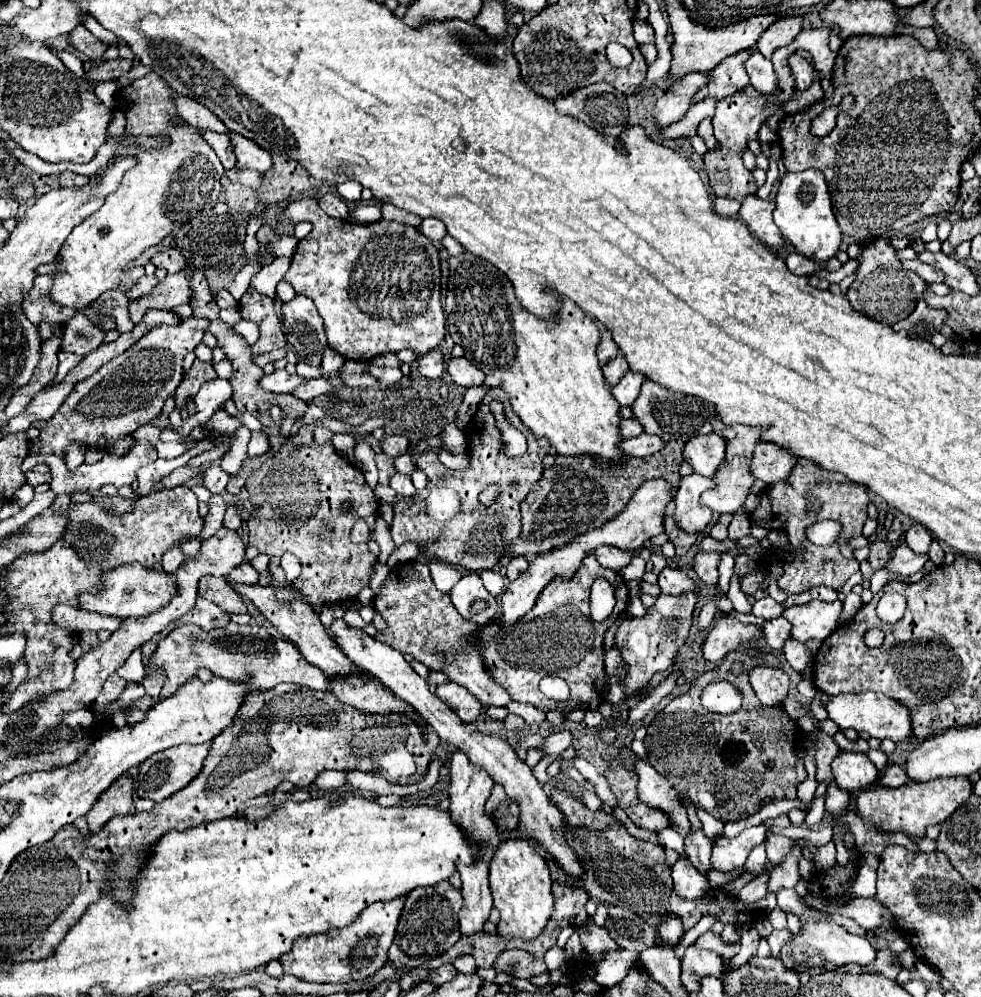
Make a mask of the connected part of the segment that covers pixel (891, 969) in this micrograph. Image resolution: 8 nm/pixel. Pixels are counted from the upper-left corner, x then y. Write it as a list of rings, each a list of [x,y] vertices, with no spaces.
[[[882,950],[882,952],[878,952],[876,960],[874,960],[872,964],[868,964],[868,966],[848,964],[848,966],[842,966],[842,968],[838,968],[838,970],[846,970],[846,972],[850,972],[850,974],[862,974],[862,972],[864,972],[864,974],[868,974],[868,972],[880,972],[880,974],[884,974],[886,978],[894,980],[894,978],[900,974],[902,966],[894,962],[894,954],[892,954],[890,950]]]

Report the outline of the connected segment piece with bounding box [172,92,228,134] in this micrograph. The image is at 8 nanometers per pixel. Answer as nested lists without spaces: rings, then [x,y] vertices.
[[[172,94],[174,106],[178,110],[178,114],[194,128],[202,128],[202,130],[214,130],[214,132],[222,132],[226,134],[228,128],[210,112],[206,110],[206,106],[202,106],[200,102],[188,98],[188,96],[180,96],[180,94]]]

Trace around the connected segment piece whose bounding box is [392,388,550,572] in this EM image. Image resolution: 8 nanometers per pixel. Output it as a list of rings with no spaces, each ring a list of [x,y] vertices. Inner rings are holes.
[[[500,388],[488,389],[478,406],[478,412],[466,426],[466,438],[470,442],[470,468],[464,472],[448,470],[446,466],[440,464],[437,454],[431,450],[422,452],[416,458],[416,466],[422,472],[426,472],[430,486],[448,486],[448,488],[432,488],[430,496],[426,498],[426,508],[424,508],[424,500],[420,496],[418,498],[398,496],[398,502],[394,504],[394,522],[392,524],[396,524],[396,546],[410,542],[410,540],[428,542],[424,546],[428,548],[432,558],[438,558],[438,560],[442,560],[446,564],[454,564],[454,566],[462,564],[462,568],[466,568],[470,572],[478,572],[478,570],[486,570],[486,568],[492,568],[494,564],[498,564],[500,556],[502,556],[500,554],[502,548],[520,534],[520,504],[524,502],[526,494],[530,492],[530,486],[534,482],[538,482],[544,472],[542,458],[544,458],[544,454],[548,454],[550,442],[532,438],[532,432],[514,414],[508,394]],[[495,397],[504,404],[507,419],[516,428],[520,428],[527,439],[528,450],[520,456],[509,458],[504,454],[501,433],[495,428],[495,418],[489,408],[491,399],[495,399]],[[492,482],[502,486],[502,494],[498,496],[498,502],[494,502],[492,506],[484,506],[478,500],[478,494]]]

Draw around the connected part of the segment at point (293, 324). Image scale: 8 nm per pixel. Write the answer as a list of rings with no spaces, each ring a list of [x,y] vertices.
[[[296,294],[290,302],[282,302],[280,320],[284,324],[288,346],[296,352],[296,356],[310,366],[320,366],[322,352],[328,348],[328,344],[324,322],[312,300]]]

